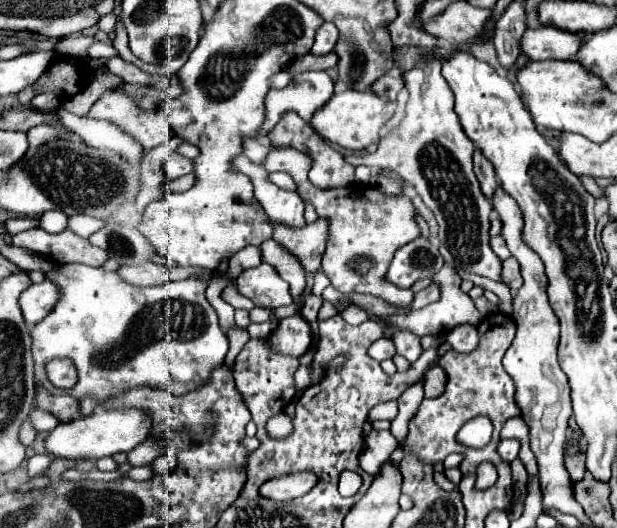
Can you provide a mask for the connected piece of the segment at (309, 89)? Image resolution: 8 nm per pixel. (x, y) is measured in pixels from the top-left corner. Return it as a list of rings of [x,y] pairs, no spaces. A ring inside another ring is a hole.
[[[308,71],[296,75],[284,89],[272,89],[266,95],[266,119],[262,121],[262,137],[278,123],[282,111],[296,111],[304,121],[330,101],[334,83],[326,71]]]

